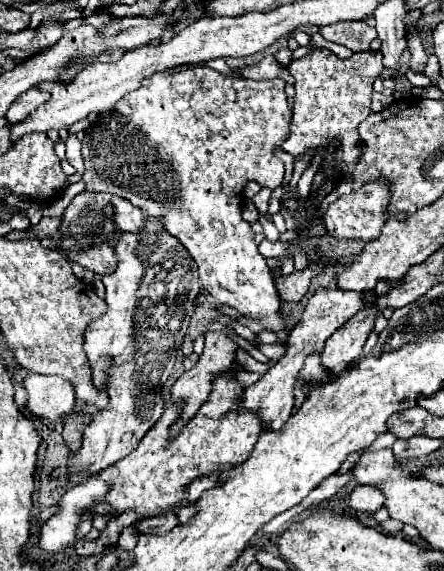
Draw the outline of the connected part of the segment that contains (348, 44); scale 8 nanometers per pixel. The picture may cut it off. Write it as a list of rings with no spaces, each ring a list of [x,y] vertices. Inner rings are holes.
[[[335,22],[331,26],[323,26],[319,32],[325,40],[341,44],[351,52],[369,50],[369,44],[377,38],[373,22]]]

